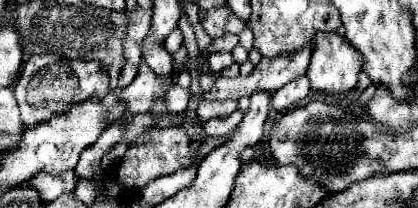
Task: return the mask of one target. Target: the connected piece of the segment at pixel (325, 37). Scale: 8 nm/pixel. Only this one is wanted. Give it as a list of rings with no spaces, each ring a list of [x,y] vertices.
[[[317,32],[313,38],[307,78],[317,92],[345,92],[357,86],[363,56],[337,32]]]

